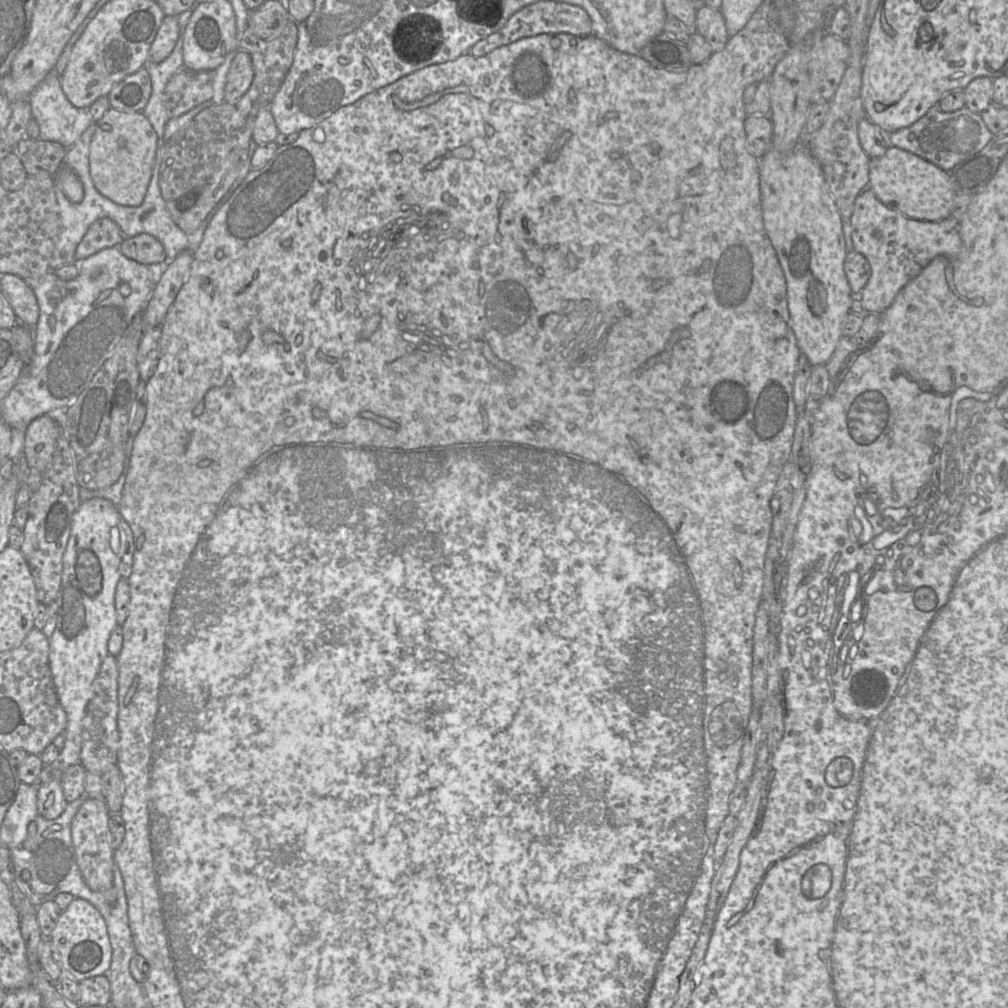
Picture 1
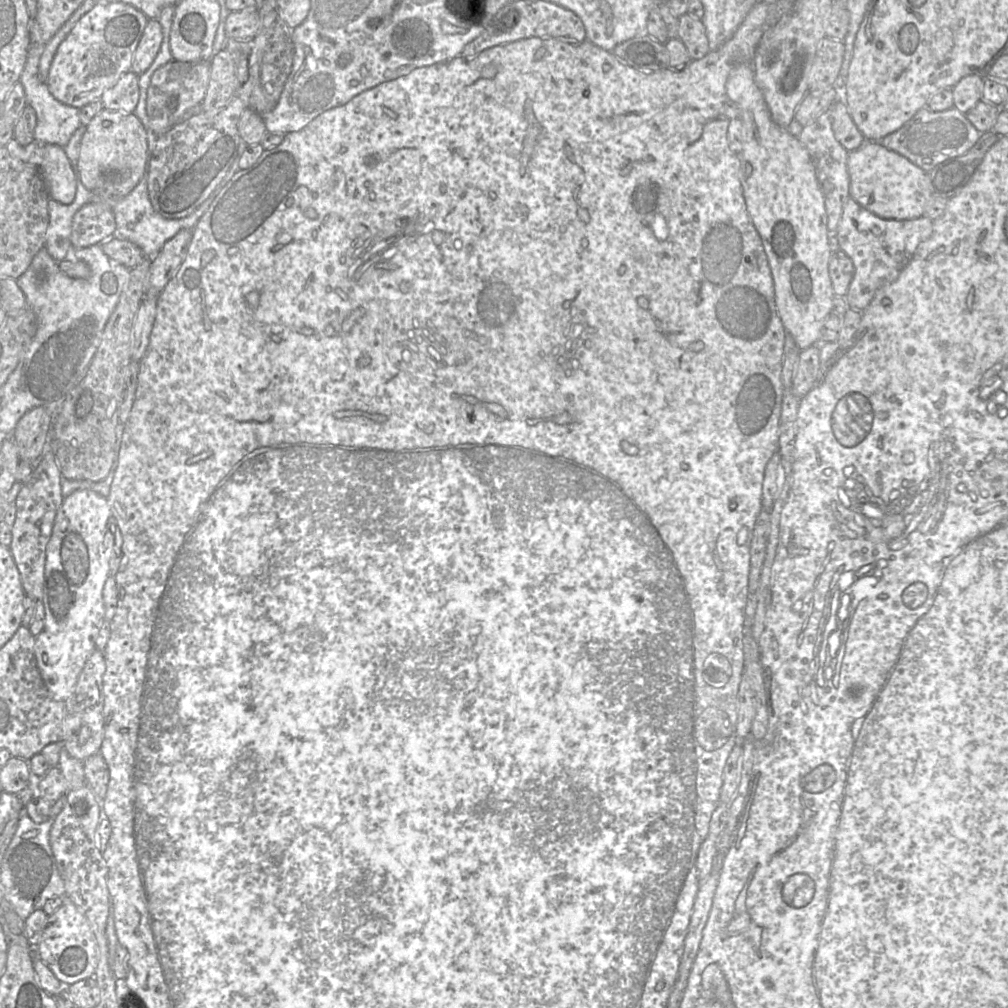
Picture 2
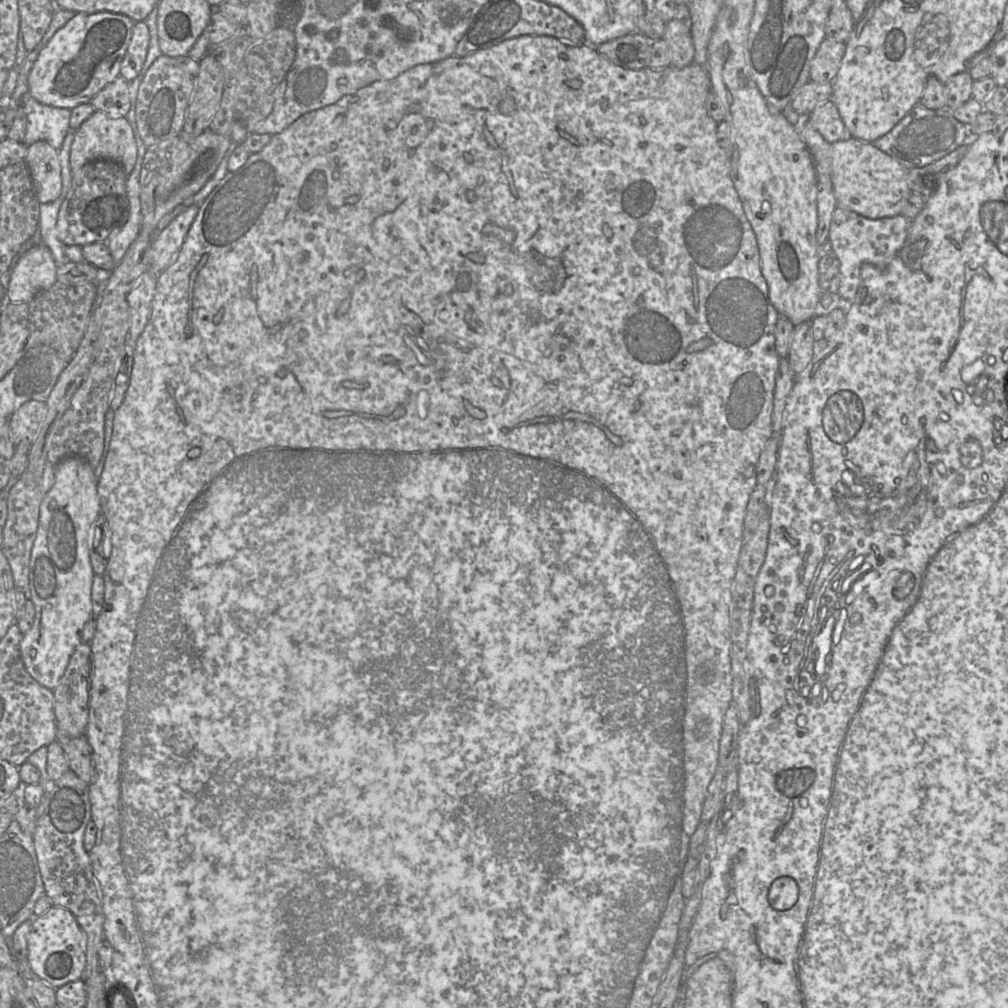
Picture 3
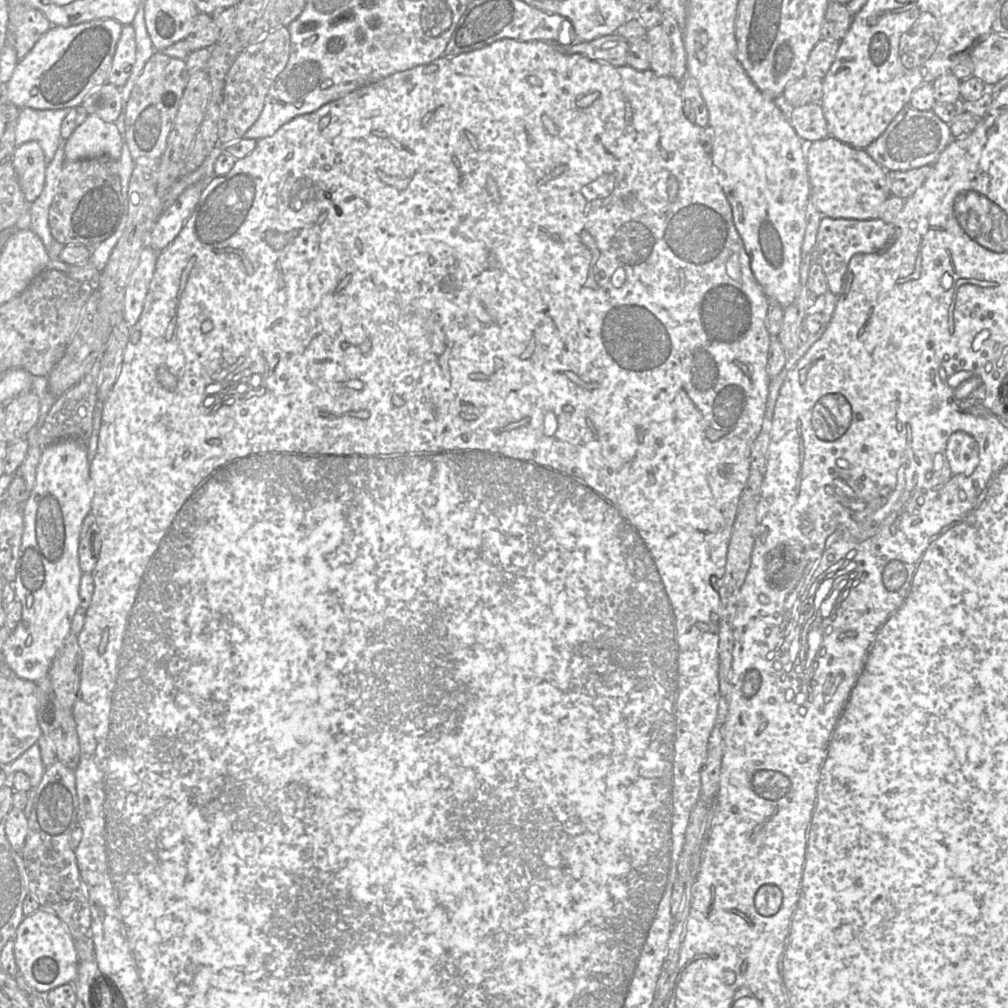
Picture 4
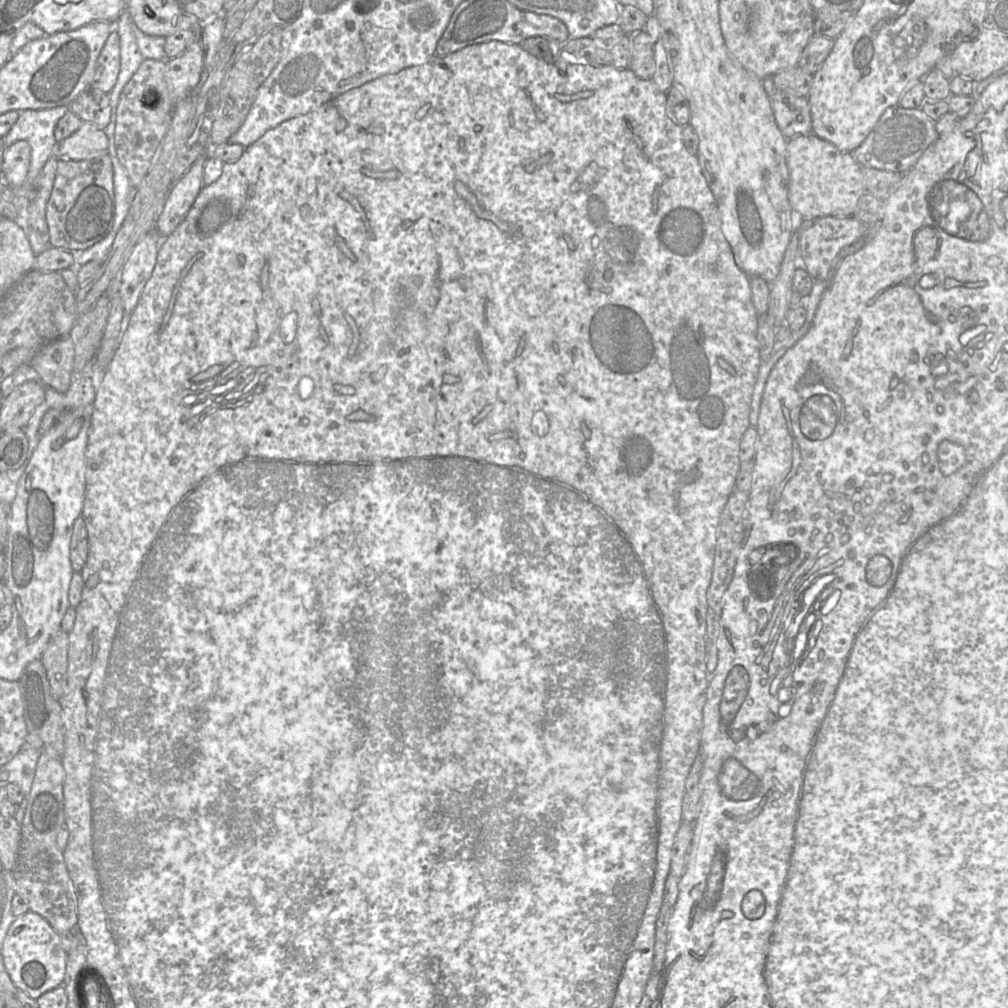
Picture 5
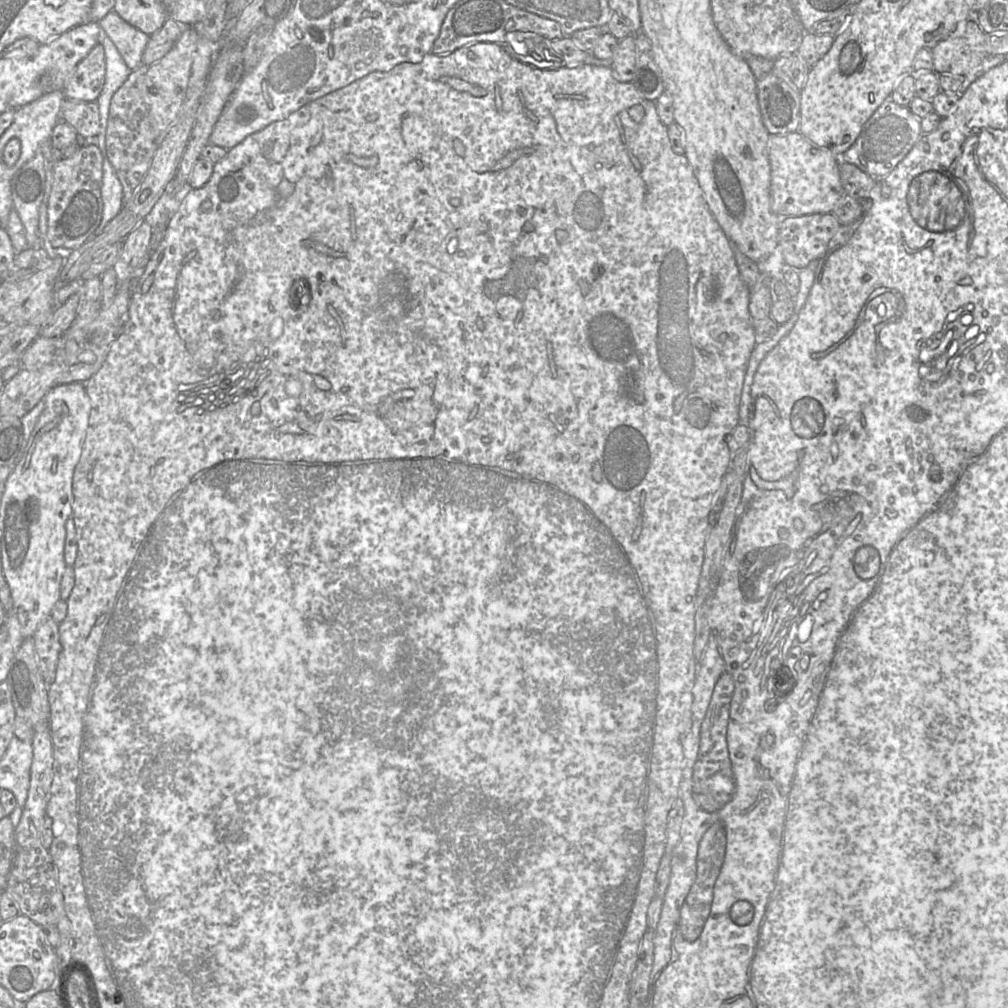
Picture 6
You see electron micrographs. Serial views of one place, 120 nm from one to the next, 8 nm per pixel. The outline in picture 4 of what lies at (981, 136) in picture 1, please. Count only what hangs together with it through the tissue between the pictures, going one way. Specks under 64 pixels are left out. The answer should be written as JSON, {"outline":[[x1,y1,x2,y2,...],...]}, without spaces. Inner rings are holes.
{"outline":[[906,105,886,130,864,150,887,171,907,171,933,164,952,140,950,126,932,110,921,111]]}

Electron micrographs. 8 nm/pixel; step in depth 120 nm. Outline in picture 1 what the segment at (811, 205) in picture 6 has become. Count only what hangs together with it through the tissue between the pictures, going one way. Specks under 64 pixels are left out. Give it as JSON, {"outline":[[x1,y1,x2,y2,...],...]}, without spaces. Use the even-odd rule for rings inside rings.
{"outline":[[891,146,883,156,871,158,869,177,868,187,876,197,883,204,898,210,910,218,940,221,949,218,953,213,957,194,947,171,904,149]]}

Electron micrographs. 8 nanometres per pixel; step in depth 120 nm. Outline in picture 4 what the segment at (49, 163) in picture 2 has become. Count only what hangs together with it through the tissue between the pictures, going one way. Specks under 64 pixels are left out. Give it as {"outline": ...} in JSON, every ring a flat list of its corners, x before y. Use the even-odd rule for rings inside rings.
{"outline":[[28,141,17,146,10,158,22,192,29,203,42,193,47,163,39,143]]}

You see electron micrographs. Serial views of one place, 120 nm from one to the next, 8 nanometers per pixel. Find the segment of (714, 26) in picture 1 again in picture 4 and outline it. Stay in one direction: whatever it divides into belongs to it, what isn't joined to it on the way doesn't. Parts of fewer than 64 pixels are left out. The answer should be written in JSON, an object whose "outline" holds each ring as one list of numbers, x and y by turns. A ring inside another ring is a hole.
{"outline":[[661,24,648,28,645,40,650,47,650,70,658,76,669,76,672,70,671,40]]}

